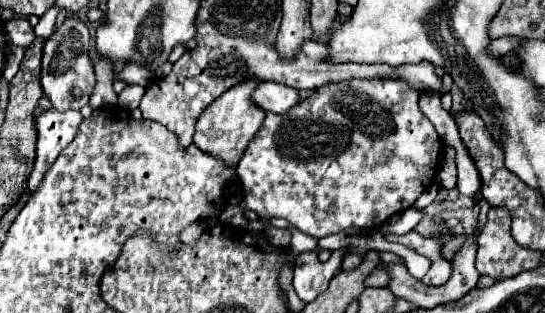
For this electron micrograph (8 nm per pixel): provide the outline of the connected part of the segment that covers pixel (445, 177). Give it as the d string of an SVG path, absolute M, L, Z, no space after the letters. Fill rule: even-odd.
M444 146L442 150L442 160L440 160L440 184L446 190L456 188L456 162L454 162L454 150L450 146Z

